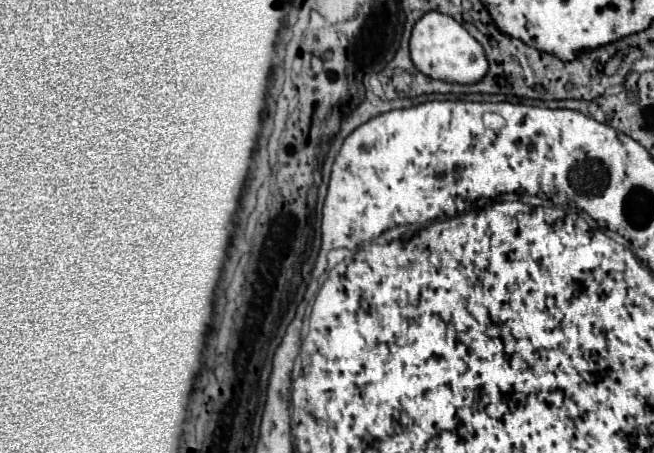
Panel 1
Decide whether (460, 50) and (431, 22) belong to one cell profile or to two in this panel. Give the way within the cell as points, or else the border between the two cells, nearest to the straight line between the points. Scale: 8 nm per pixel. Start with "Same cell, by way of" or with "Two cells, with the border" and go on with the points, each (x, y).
Same cell, by way of (444, 38)

